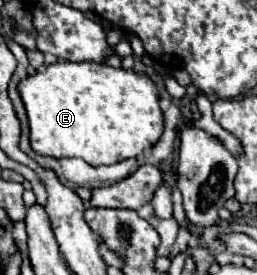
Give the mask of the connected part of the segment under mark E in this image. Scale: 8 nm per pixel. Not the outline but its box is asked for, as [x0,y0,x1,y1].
[18,61,164,165]

